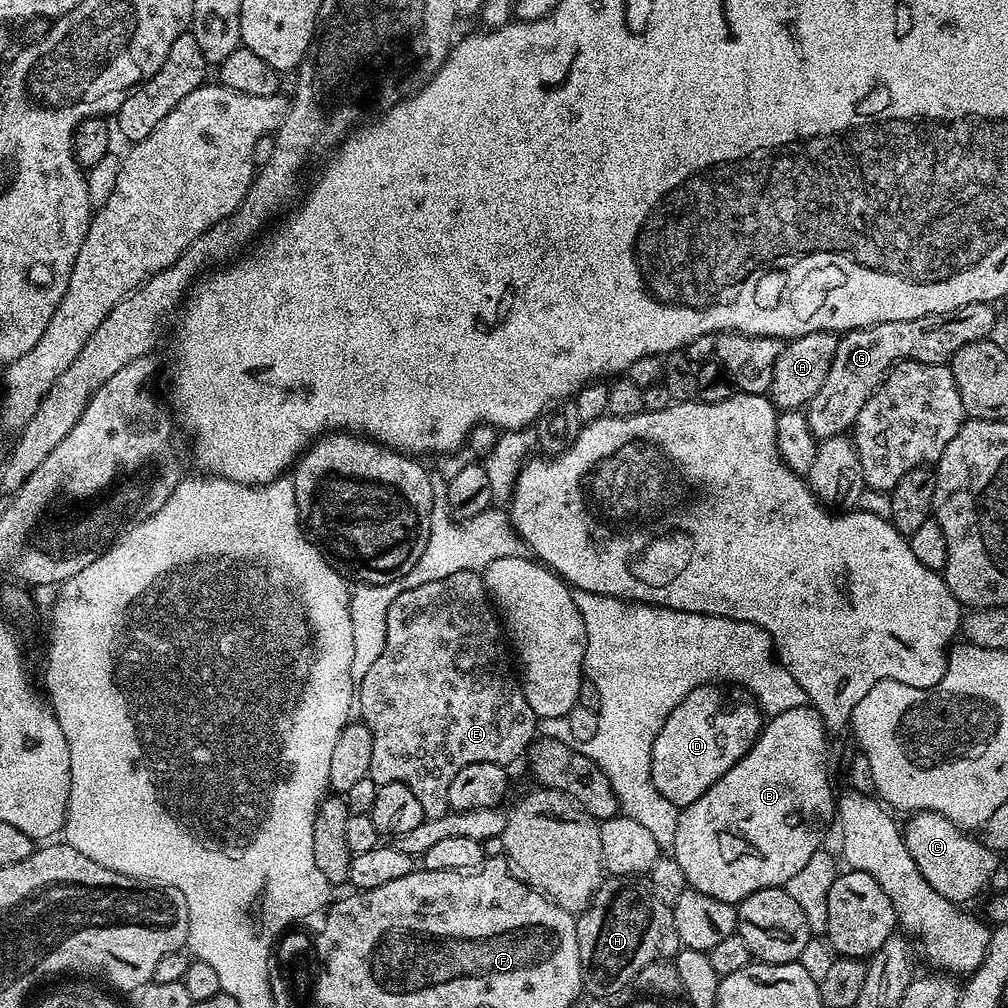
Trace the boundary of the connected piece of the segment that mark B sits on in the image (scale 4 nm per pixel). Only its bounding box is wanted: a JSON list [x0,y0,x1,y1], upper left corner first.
[670,707,837,905]

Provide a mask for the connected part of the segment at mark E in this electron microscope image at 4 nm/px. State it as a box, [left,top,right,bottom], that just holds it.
[358,572,538,818]

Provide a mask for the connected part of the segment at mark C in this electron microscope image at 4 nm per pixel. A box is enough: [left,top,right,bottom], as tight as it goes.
[903,812,997,902]

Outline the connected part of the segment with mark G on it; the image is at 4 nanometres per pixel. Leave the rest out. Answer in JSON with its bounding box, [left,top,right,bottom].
[806,304,996,441]

